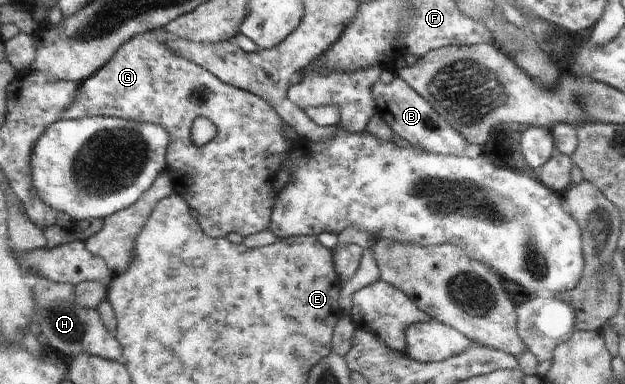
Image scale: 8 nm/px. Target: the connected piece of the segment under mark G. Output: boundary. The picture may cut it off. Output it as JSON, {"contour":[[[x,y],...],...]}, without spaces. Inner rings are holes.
{"contour":[[[153,30],[124,42],[103,69],[92,77],[78,81],[76,97],[73,97],[72,105],[60,114],[60,119],[101,115],[151,123],[168,131],[171,142],[167,150],[167,170],[175,184],[174,192],[181,195],[193,210],[197,210],[198,221],[206,235],[223,238],[229,232],[237,232],[243,237],[251,237],[270,228],[276,196],[279,194],[273,191],[273,183],[294,141],[286,139],[282,118],[265,99],[224,83],[205,67],[174,53]],[[199,116],[209,118],[217,127],[216,136],[200,147],[191,141],[190,129],[193,120]]]}

